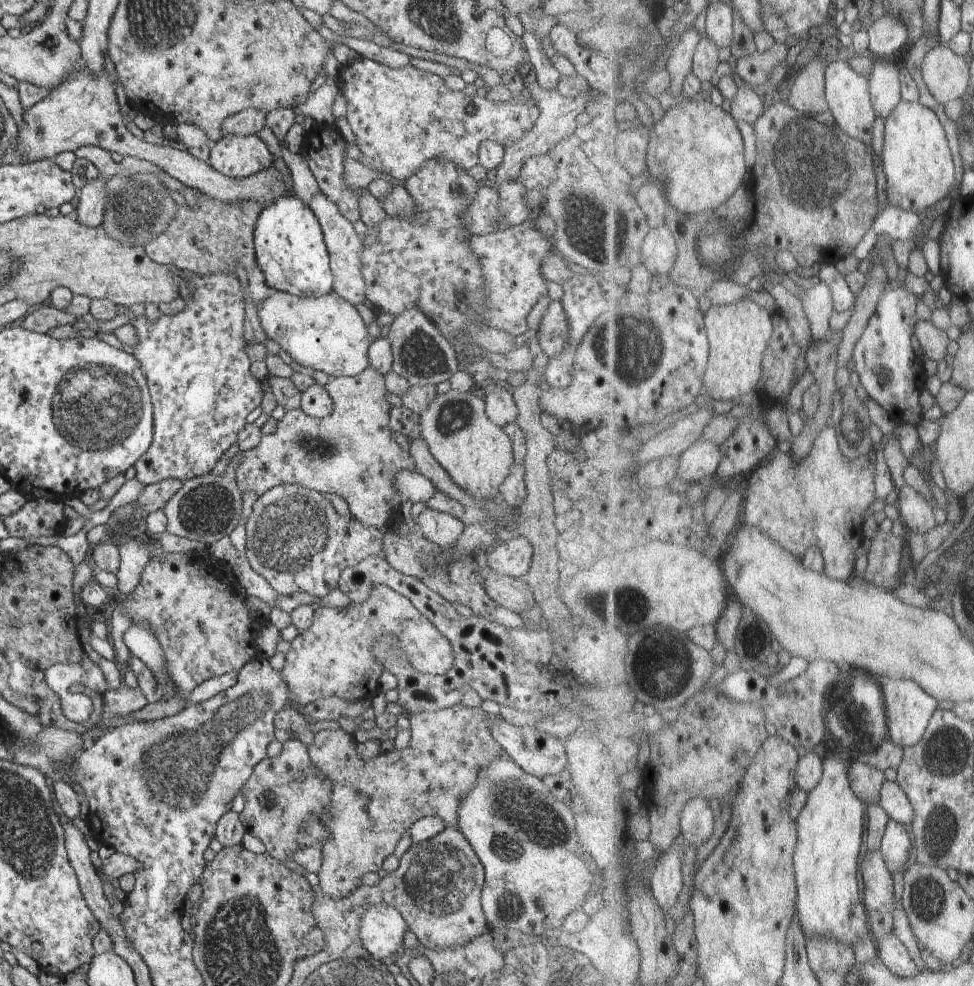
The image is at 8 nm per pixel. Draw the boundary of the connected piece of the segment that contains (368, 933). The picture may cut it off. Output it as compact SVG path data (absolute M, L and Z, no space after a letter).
M376 904L360 918L360 940L376 959L396 956L406 930L408 922L390 904Z

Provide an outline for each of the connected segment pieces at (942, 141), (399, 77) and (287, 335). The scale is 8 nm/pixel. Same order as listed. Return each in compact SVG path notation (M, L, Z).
M903 100L888 119L883 164L890 205L918 214L926 213L934 204L950 196L958 178L958 166L950 146L948 130L938 112L920 102Z
M360 57L360 60L354 59L354 62L346 67L340 67L338 82L339 90L346 98L347 122L356 137L355 145L362 154L359 162L402 181L416 174L422 164L432 158L445 157L454 166L469 172L479 165L477 155L482 142L492 139L500 143L506 141L506 145L511 145L522 138L522 128L524 134L531 132L536 124L536 117L540 116L537 106L505 104L491 101L484 96L468 96L462 91L451 90L444 84L442 77L432 72L415 69L411 65L388 68L364 57Z
M273 291L257 305L257 312L268 338L277 342L302 367L323 371L330 378L354 377L369 367L368 350L372 330L358 314L355 306L336 293L300 298Z

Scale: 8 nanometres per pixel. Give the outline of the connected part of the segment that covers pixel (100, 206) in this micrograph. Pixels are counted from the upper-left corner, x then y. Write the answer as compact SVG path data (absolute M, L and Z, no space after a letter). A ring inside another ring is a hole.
M101 174L99 178L82 188L78 206L73 213L80 224L90 227L103 225L104 206L108 204L107 179Z

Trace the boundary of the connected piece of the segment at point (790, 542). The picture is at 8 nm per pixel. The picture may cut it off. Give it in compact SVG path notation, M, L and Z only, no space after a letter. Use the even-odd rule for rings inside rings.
M832 424L822 432L812 454L806 460L796 460L796 456L792 456L790 452L778 451L770 462L750 476L744 523L768 532L772 538L780 540L786 548L802 558L812 546L819 547L825 557L827 574L837 580L856 580L858 548L862 547L868 537L866 530L869 524L866 523L866 516L870 506L878 500L876 460L870 460L870 456L862 456L856 460L846 456L839 442L838 430Z

